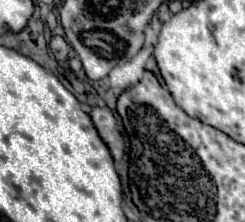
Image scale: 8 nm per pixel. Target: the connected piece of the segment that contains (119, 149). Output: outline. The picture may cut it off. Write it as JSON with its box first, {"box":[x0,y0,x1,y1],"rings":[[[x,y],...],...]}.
{"box":[89,108,123,162],"rings":[[[91,108],[89,116],[91,116],[101,140],[107,144],[113,160],[119,162],[123,156],[123,138],[115,128],[115,116],[111,114],[109,108]]]}

